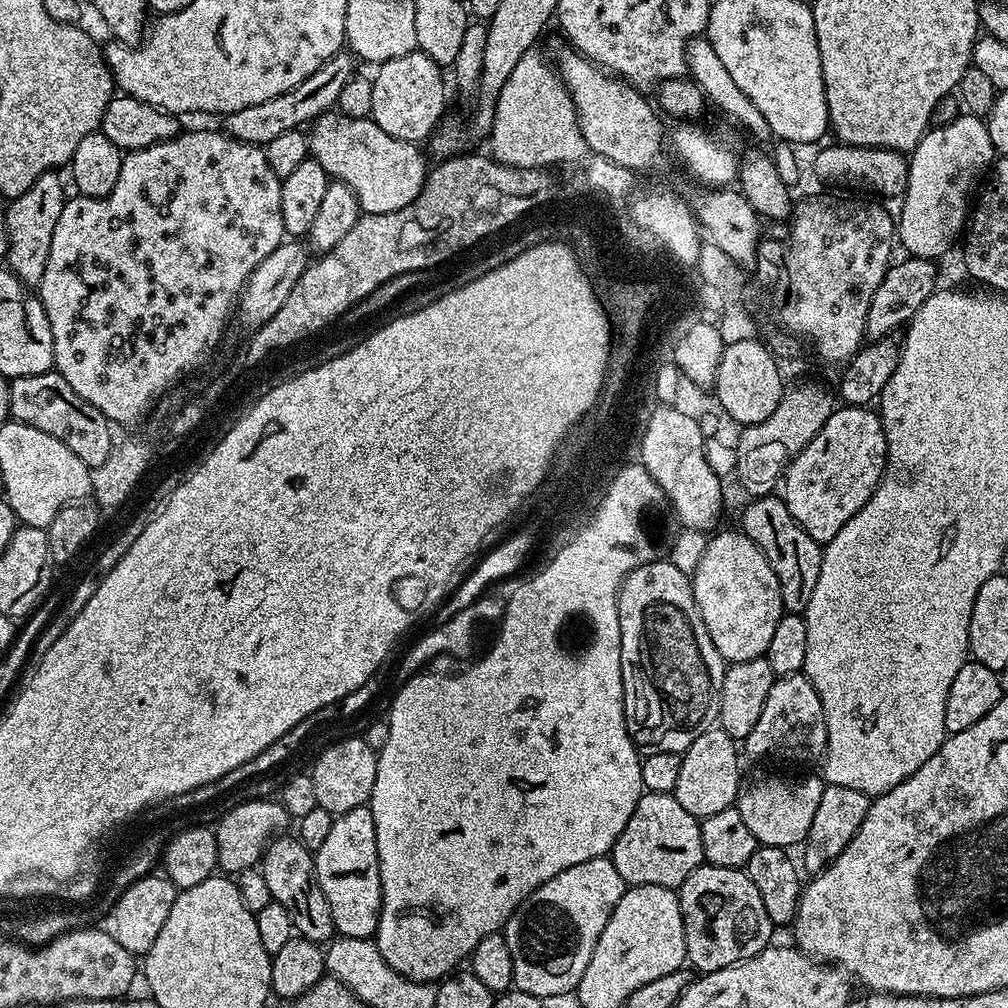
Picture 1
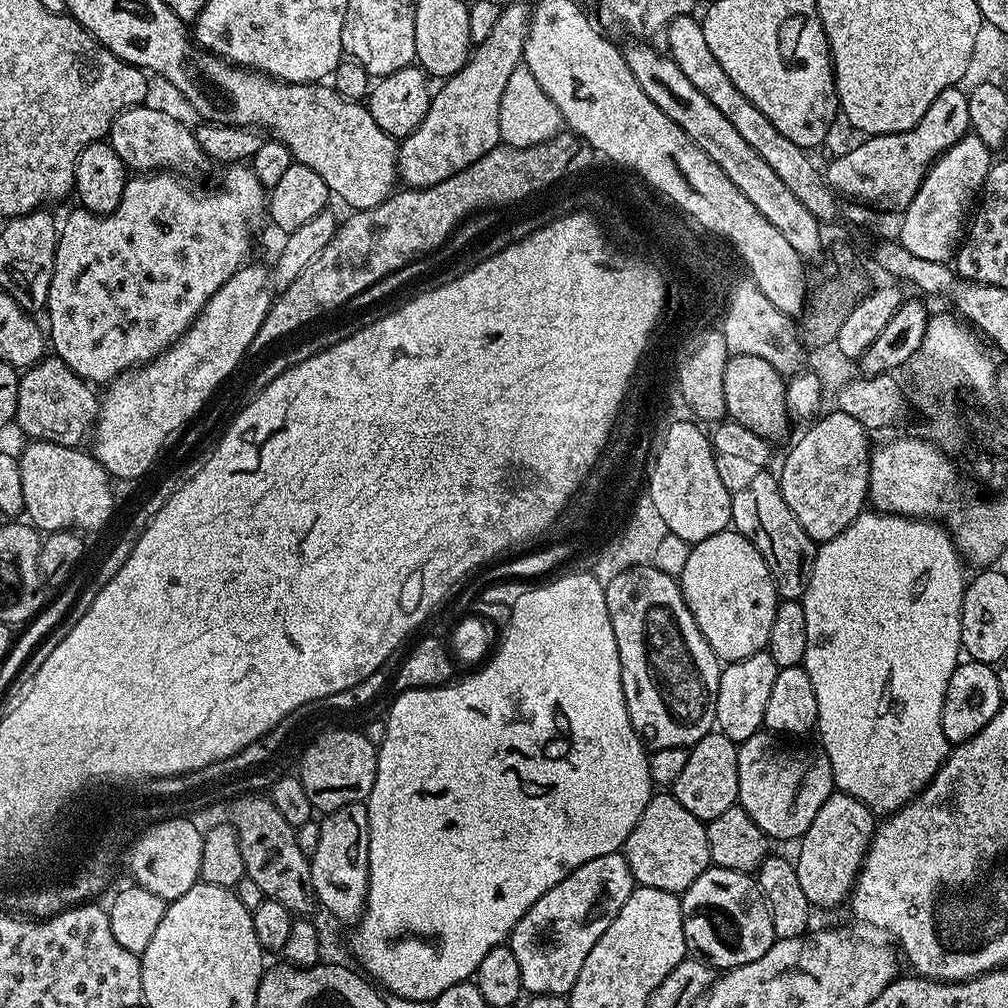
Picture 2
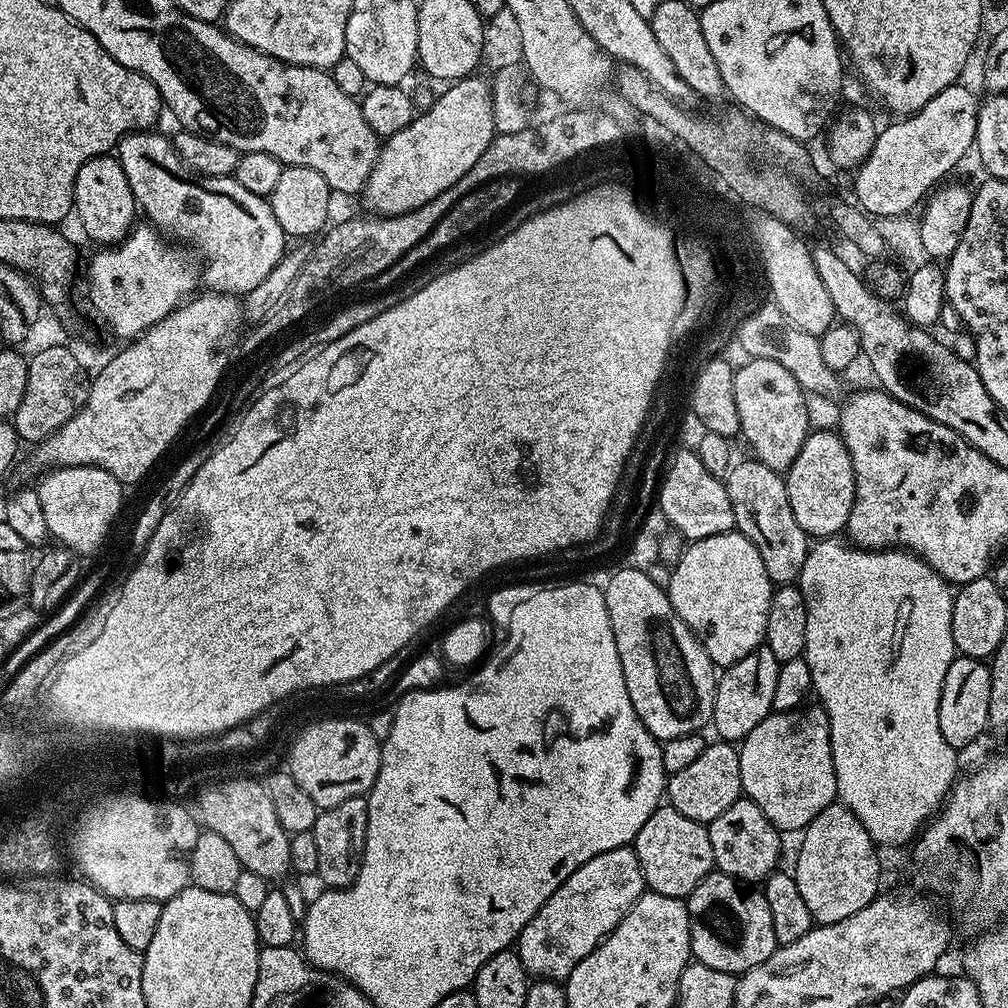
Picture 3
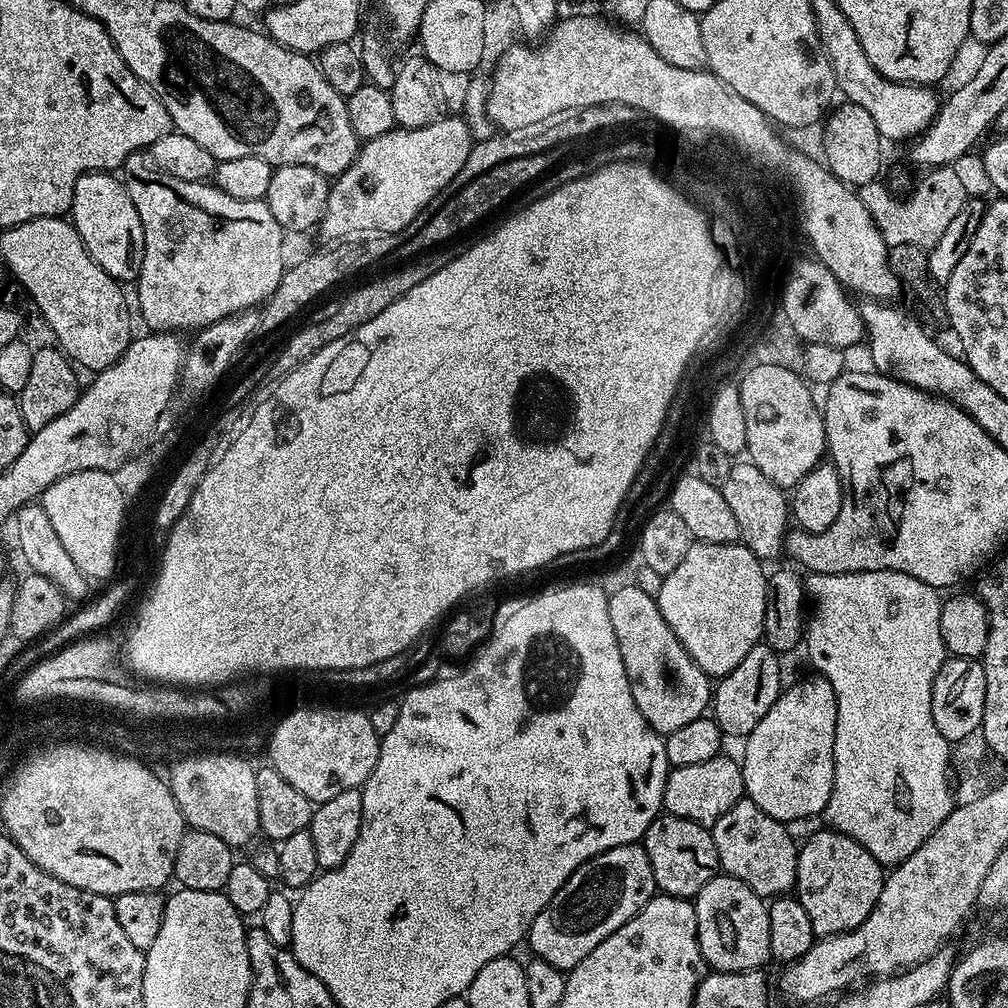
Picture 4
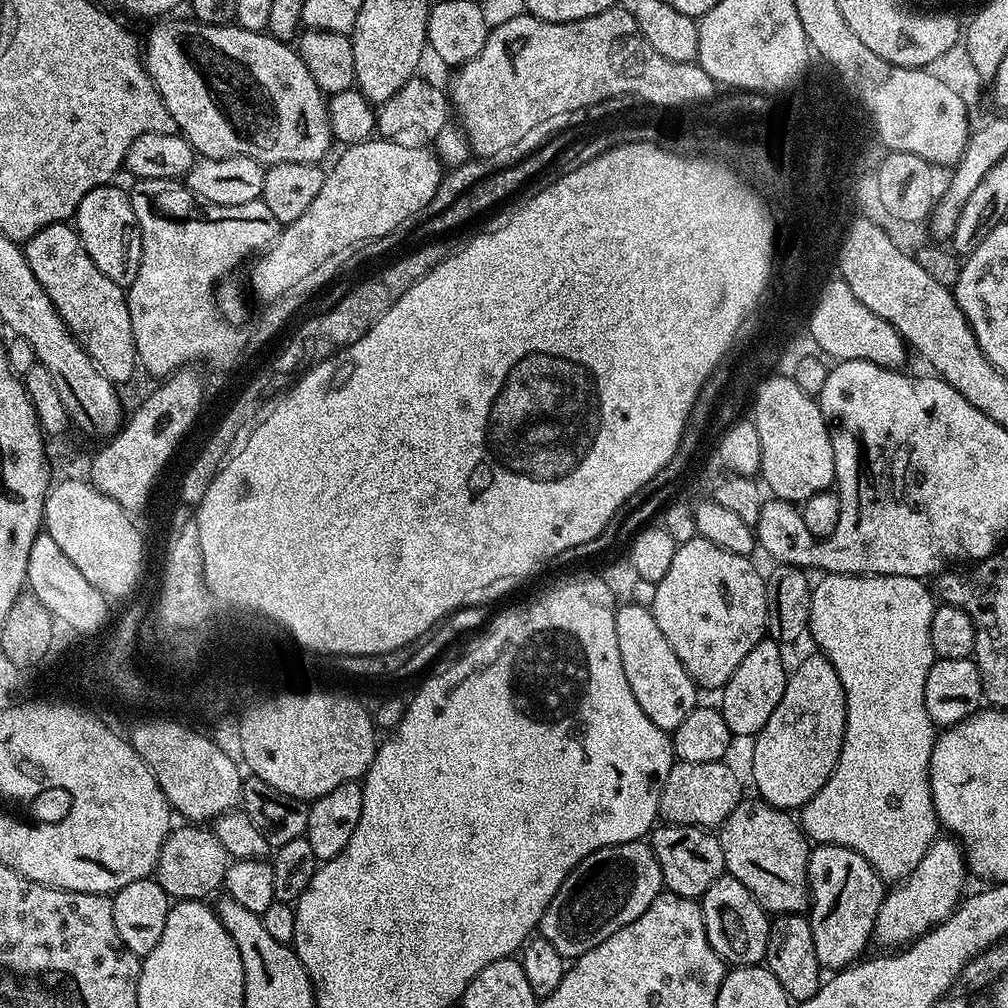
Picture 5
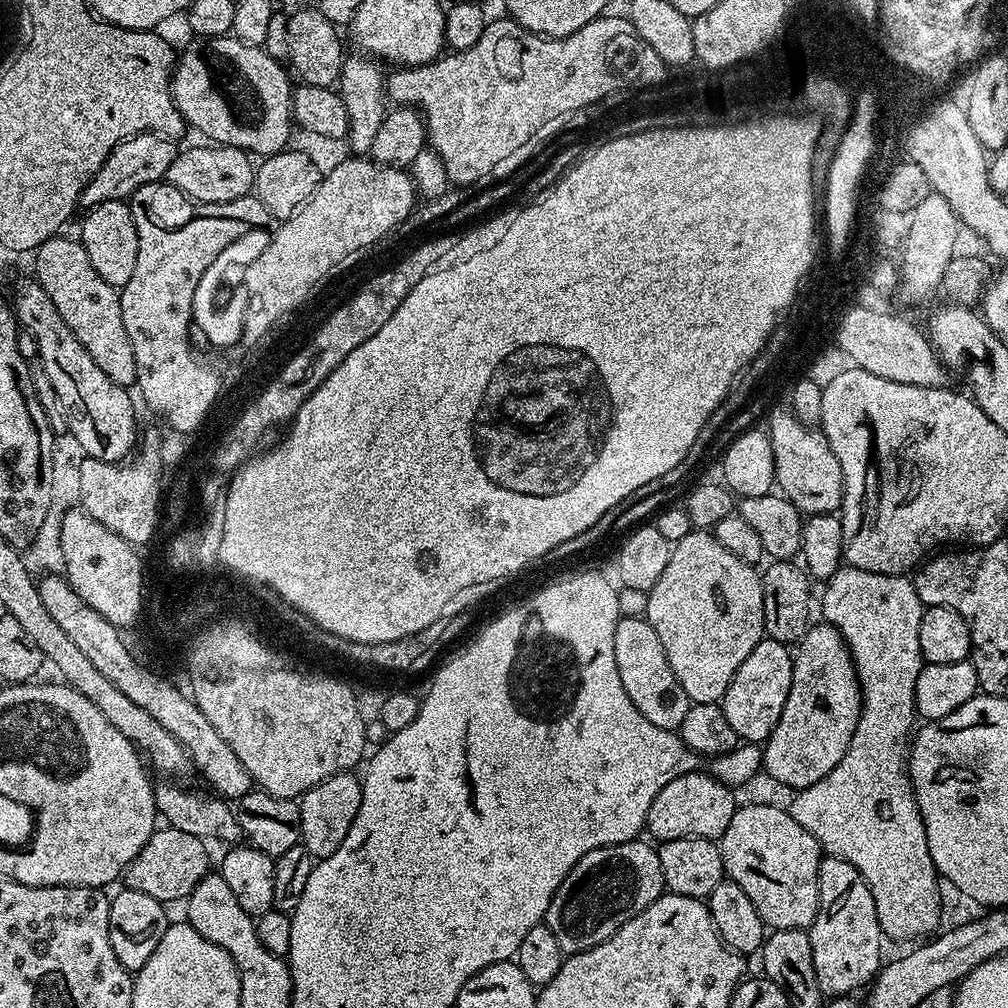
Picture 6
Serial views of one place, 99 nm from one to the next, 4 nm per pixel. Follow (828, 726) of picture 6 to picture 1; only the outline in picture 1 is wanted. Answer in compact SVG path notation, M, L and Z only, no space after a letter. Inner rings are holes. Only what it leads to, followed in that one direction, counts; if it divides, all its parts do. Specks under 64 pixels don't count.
M804 776L801 780L752 780L741 787L734 806L738 814L742 814L742 822L746 822L750 834L754 834L757 845L778 846L785 850L792 850L795 844L796 847L803 845L810 834L810 822L814 822L814 810L818 810L818 802L822 802L822 790L826 787L825 781L816 776Z

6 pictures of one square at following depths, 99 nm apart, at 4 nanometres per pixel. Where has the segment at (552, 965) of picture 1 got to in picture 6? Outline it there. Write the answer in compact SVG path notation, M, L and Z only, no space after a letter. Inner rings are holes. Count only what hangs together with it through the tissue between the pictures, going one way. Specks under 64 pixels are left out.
M637 838L595 848L572 867L570 874L566 874L550 902L546 917L548 929L558 938L561 952L585 952L593 944L600 944L627 920L664 895L666 889L660 853L651 846L647 839Z

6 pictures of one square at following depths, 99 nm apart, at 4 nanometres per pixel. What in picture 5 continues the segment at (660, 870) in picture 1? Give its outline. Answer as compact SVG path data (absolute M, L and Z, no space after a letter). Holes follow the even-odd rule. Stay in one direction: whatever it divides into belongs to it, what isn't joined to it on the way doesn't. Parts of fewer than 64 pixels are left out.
M689 824L659 825L661 828L651 833L652 853L658 858L658 866L662 870L664 888L679 896L699 898L706 890L710 890L710 882L725 875L724 855L719 835L715 831Z

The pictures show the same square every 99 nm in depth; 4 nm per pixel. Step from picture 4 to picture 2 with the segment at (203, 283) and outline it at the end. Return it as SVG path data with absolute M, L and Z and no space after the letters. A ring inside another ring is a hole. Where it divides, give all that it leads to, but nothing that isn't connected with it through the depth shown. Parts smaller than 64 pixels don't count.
M147 103L138 104L114 118L106 137L114 154L122 158L129 170L171 170L185 178L196 178L192 176L198 175L200 168L209 167L210 161L198 146L195 131L178 117L160 108L148 107Z

